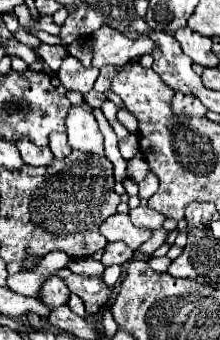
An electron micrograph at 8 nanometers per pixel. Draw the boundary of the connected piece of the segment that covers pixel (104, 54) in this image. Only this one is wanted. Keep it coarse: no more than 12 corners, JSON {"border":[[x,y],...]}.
{"border":[[110,26],[84,36],[96,68],[152,52],[150,38],[130,40]]}

